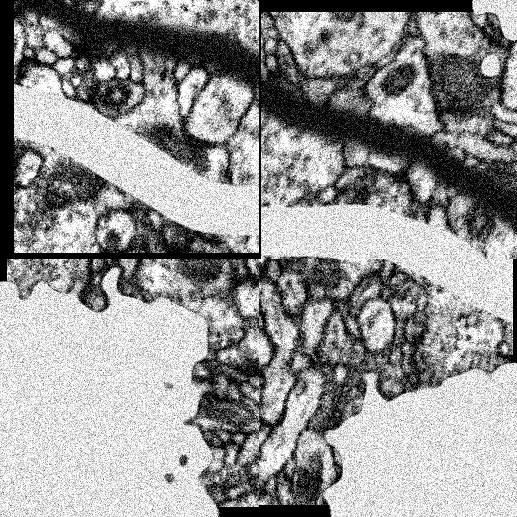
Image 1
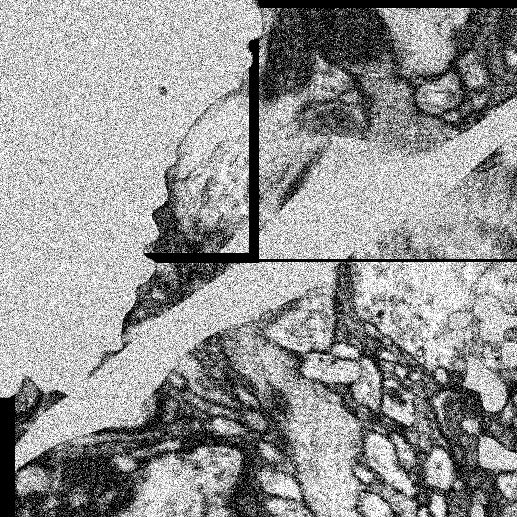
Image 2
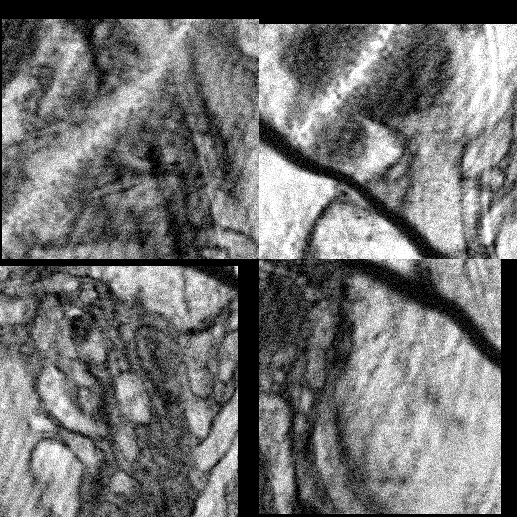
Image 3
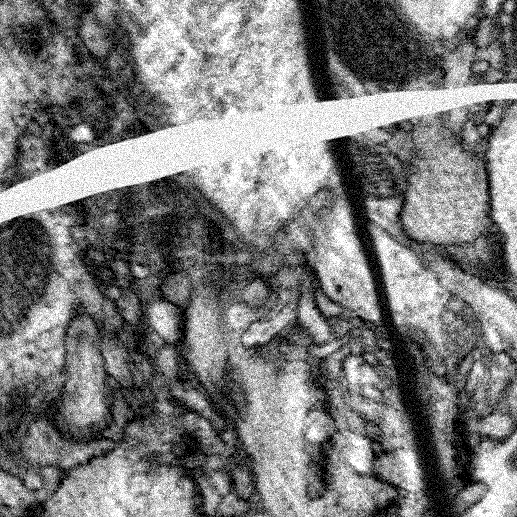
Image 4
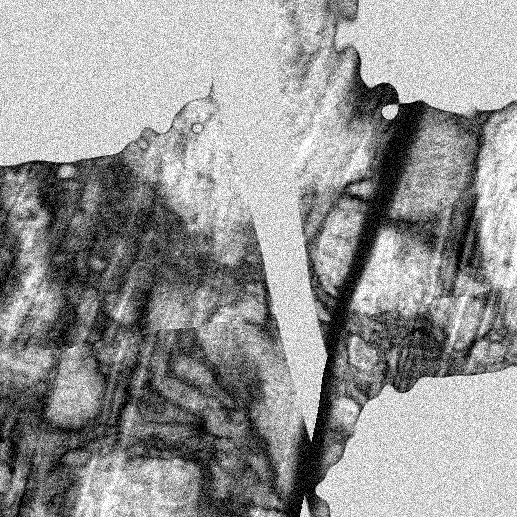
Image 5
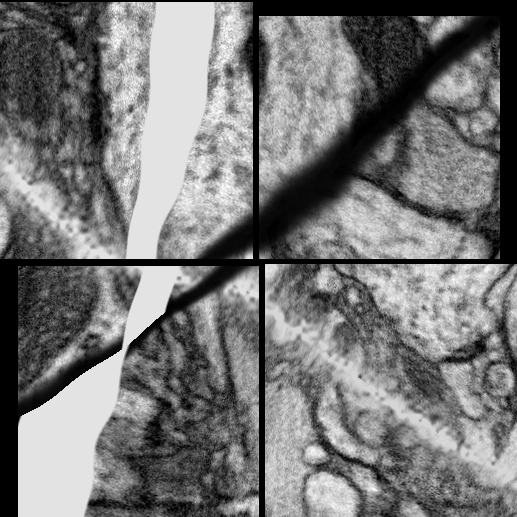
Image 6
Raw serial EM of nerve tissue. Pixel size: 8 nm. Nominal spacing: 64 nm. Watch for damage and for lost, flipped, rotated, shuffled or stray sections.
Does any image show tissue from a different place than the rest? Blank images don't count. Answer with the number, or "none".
1

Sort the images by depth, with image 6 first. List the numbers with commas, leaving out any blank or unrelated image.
6, 3, 2, 5, 4

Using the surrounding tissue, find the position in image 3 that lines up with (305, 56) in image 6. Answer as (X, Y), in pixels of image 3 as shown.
(479, 303)

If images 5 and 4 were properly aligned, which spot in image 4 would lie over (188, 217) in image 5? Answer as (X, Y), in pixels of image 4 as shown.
(226, 224)

